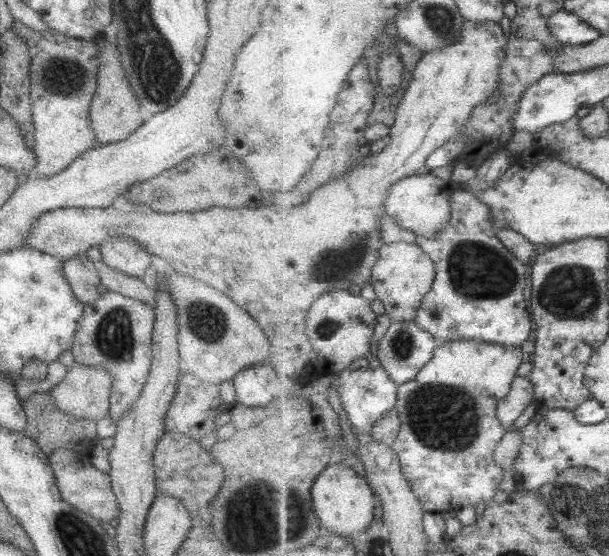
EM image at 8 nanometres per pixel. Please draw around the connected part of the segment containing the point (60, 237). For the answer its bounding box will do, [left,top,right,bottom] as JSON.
[24,20,508,394]

